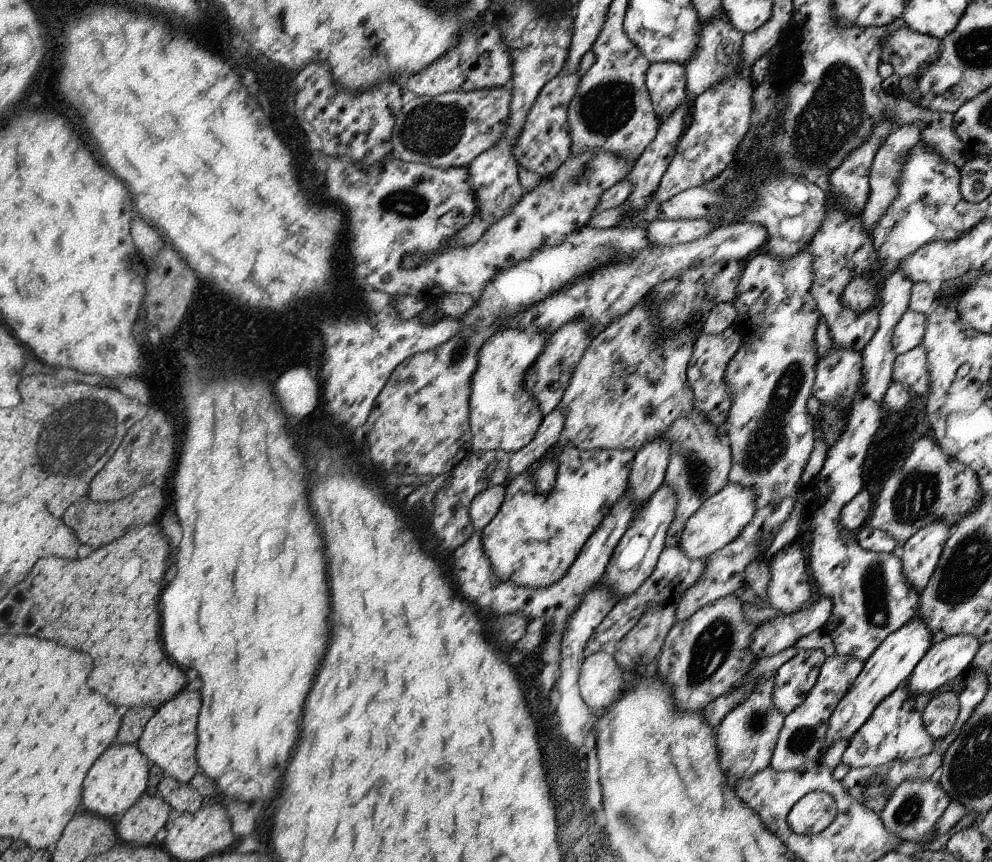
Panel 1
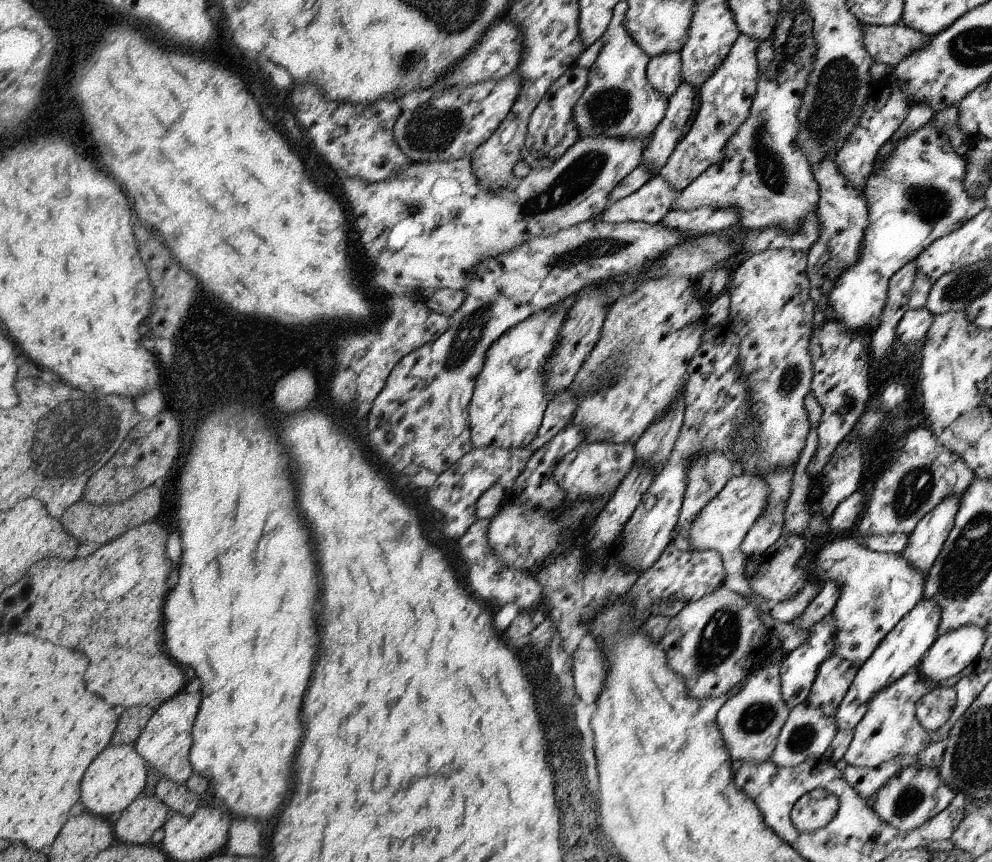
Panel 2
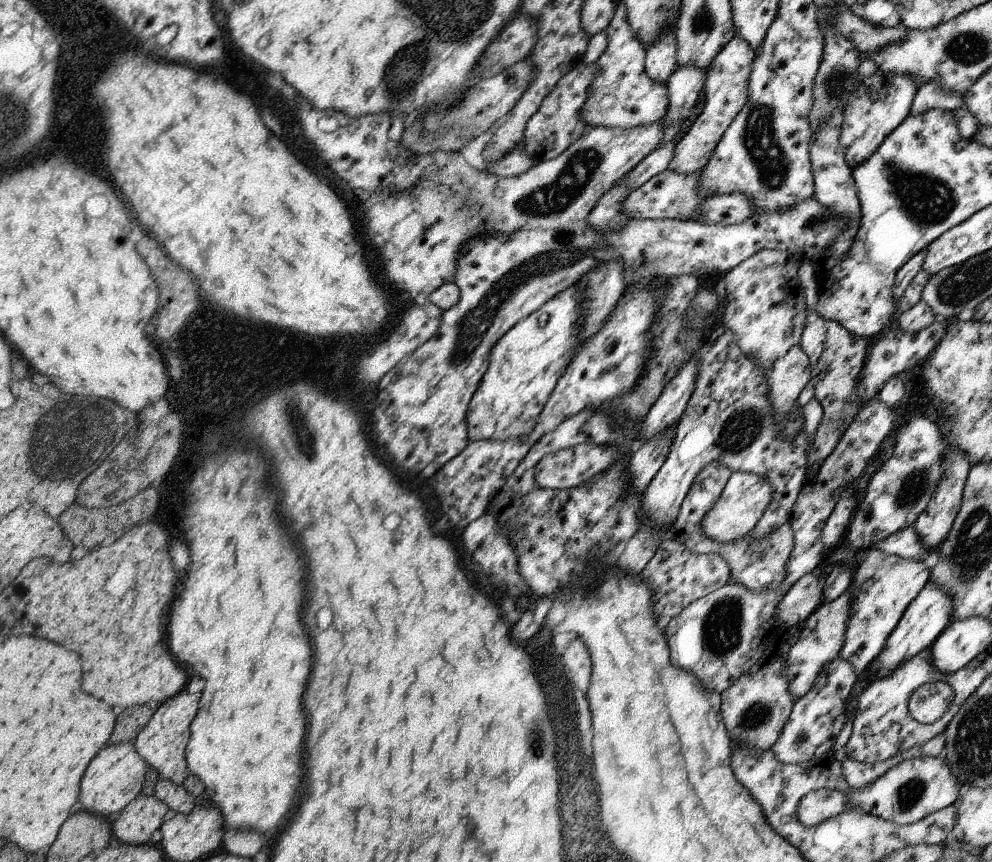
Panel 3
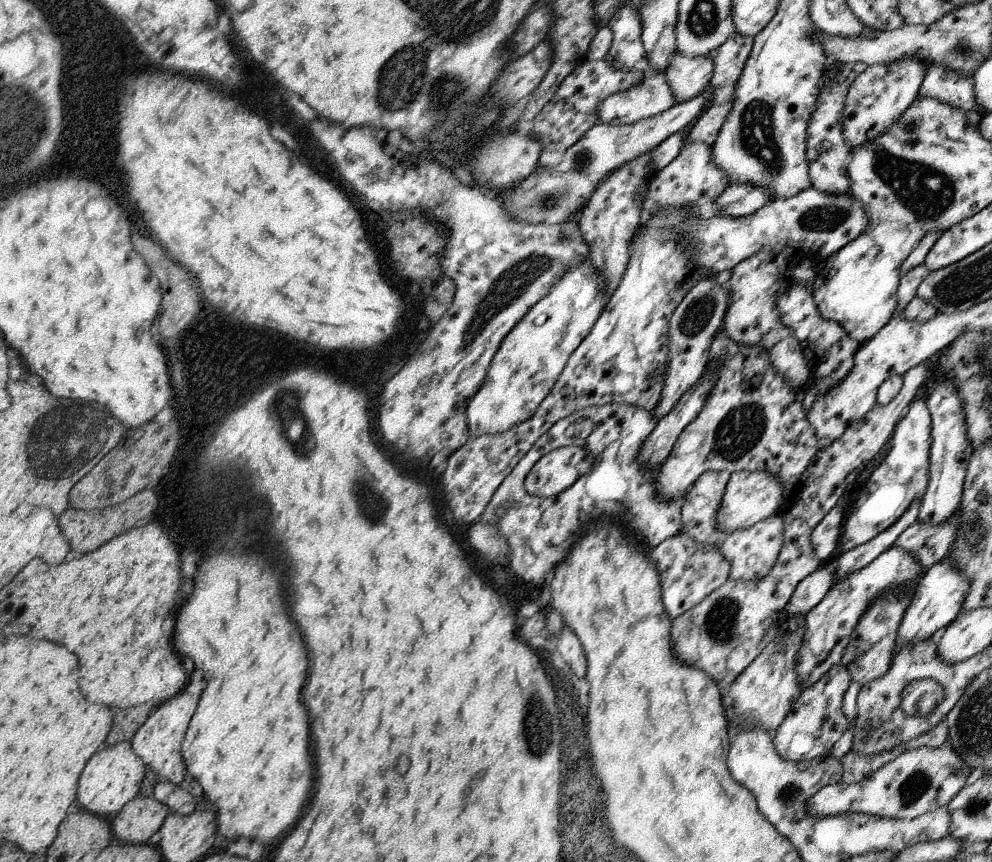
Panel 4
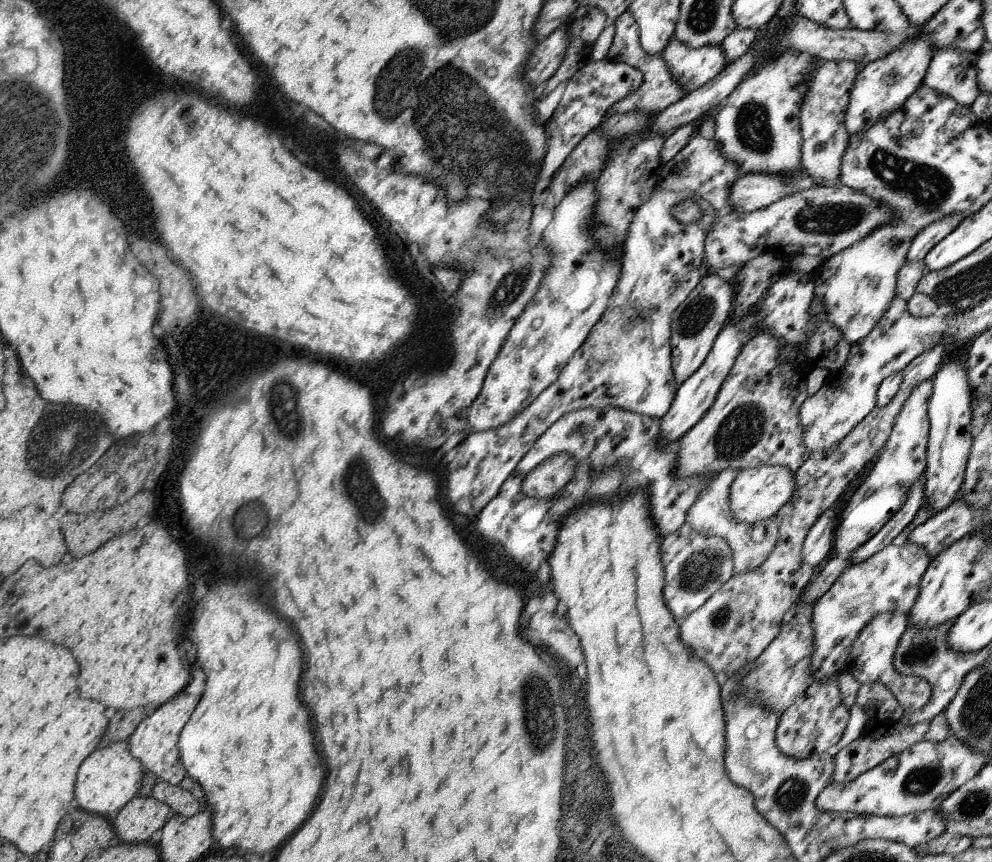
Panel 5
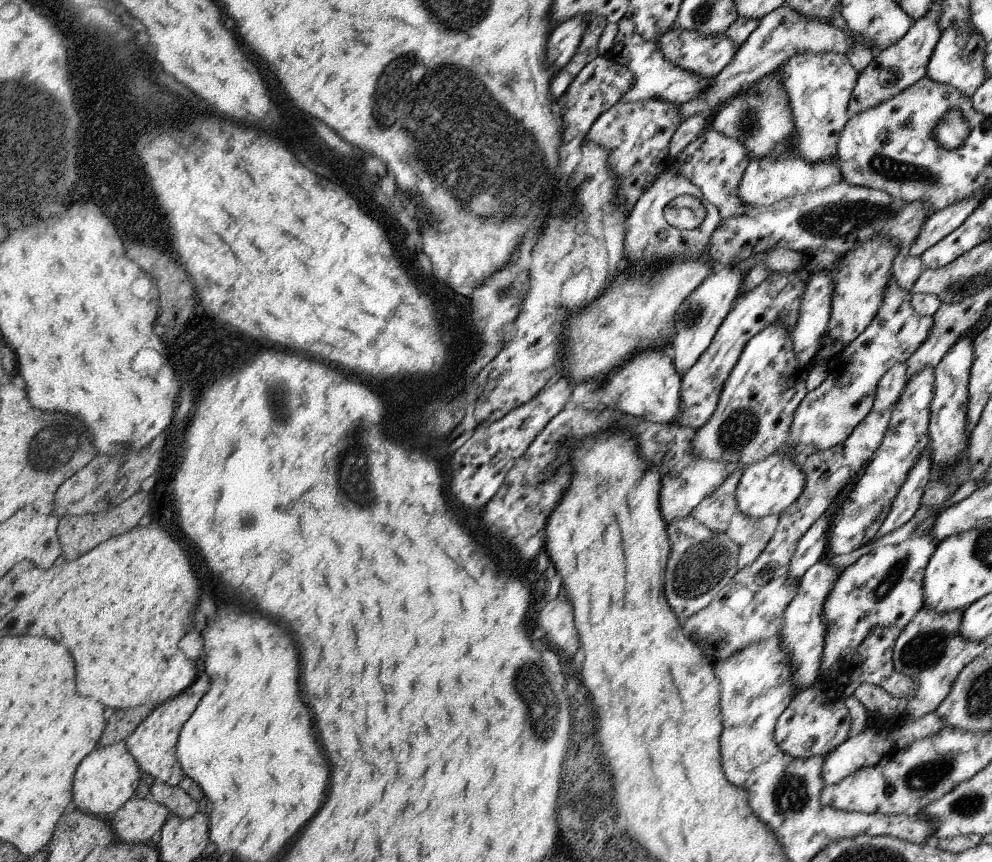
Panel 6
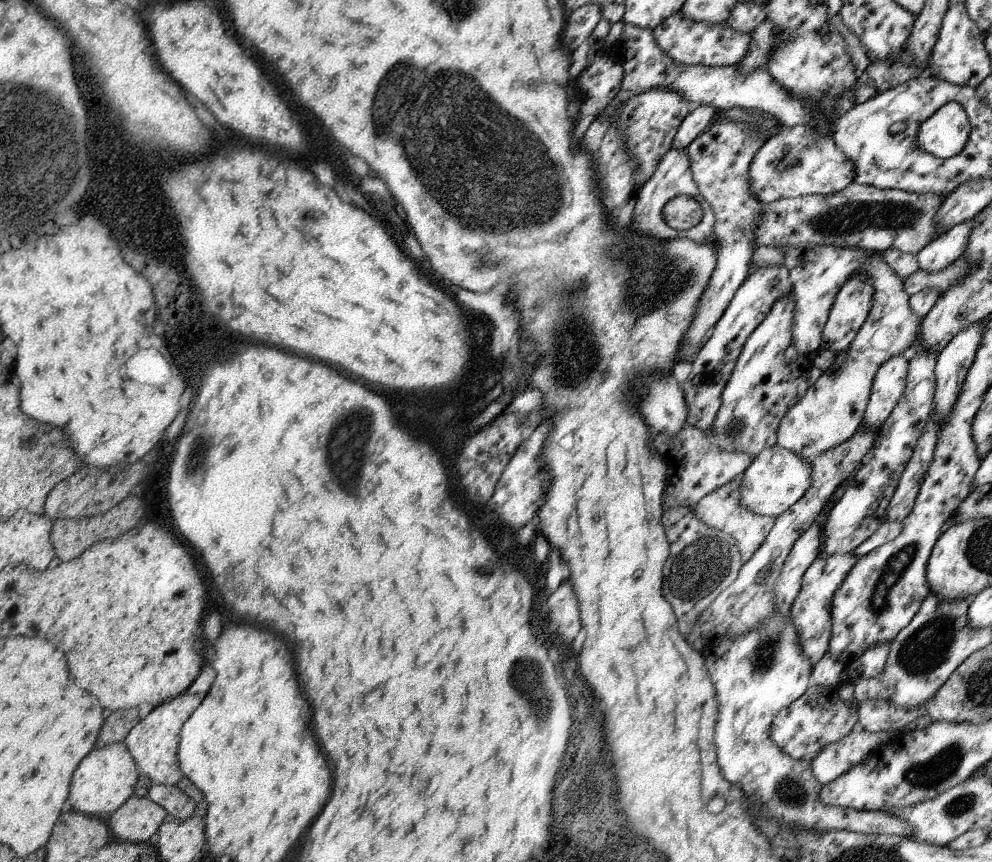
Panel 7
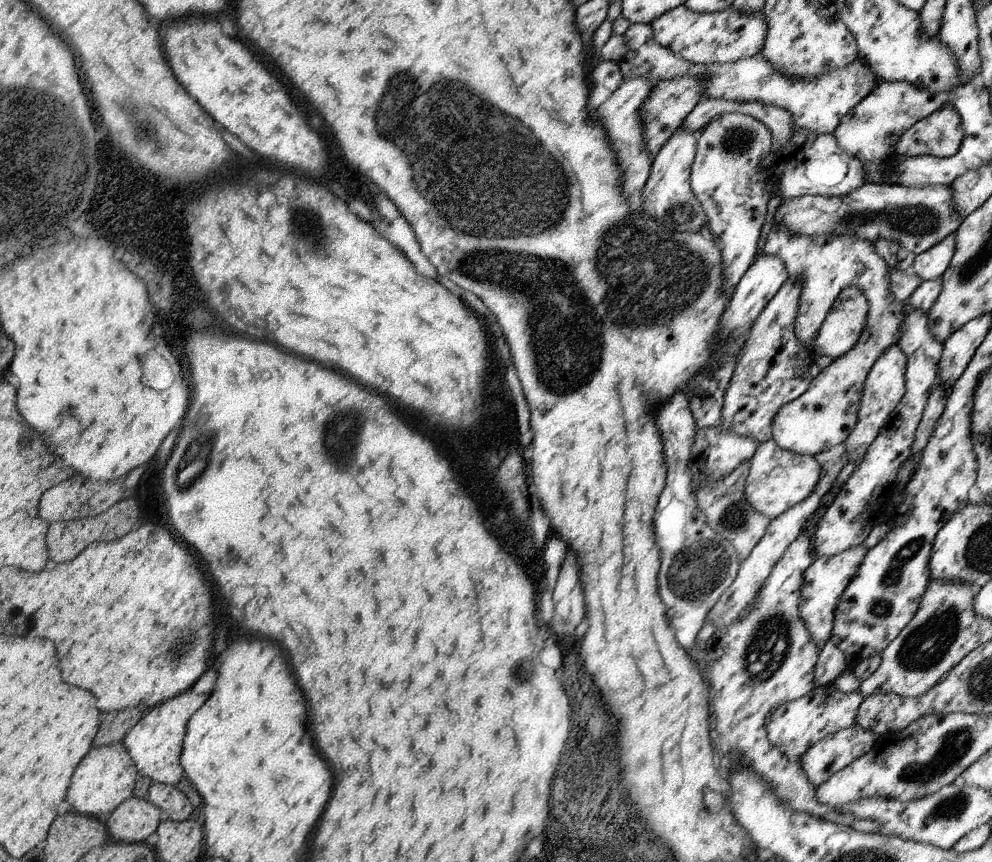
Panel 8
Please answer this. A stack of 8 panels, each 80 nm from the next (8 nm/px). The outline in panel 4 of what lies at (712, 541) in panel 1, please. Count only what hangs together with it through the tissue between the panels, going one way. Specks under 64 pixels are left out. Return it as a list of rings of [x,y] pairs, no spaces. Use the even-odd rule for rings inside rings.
[[[734,471],[727,484],[722,506],[717,516],[717,526],[726,533],[753,530],[761,520],[778,512],[786,496],[783,485],[773,474],[766,471]]]

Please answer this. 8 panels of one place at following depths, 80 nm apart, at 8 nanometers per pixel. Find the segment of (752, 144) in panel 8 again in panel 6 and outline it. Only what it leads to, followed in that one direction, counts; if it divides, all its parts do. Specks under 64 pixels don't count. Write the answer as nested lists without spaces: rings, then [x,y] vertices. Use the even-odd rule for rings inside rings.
[[[713,129],[702,132],[682,152],[671,158],[670,167],[675,174],[682,175],[700,187],[706,204],[714,205],[722,219],[730,219],[747,212],[748,206],[739,197],[738,188],[746,174],[748,163],[747,149],[743,144]],[[738,263],[726,267],[715,268],[712,275],[707,276],[691,295],[679,306],[674,315],[675,323],[673,338],[670,342],[671,354],[676,370],[680,373],[690,370],[698,362],[701,354],[709,348],[720,325],[732,310],[735,300],[742,292],[744,272],[732,270]]]

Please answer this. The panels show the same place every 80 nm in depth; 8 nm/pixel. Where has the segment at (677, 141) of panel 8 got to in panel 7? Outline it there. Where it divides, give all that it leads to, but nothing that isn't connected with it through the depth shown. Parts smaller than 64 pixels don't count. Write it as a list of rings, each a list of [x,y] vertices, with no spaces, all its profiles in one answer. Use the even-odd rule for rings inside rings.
[[[670,149],[660,164],[656,167],[655,173],[648,182],[645,182],[640,190],[638,190],[637,201],[635,204],[634,216],[632,218],[632,230],[640,232],[644,237],[652,239],[662,239],[665,241],[675,241],[676,239],[688,239],[694,243],[706,243],[708,239],[714,238],[715,214],[707,200],[701,196],[699,187],[691,171],[690,154],[685,149]],[[680,195],[690,195],[695,198],[703,208],[703,219],[701,223],[691,229],[685,231],[677,231],[666,224],[662,216],[662,208],[674,197]]]

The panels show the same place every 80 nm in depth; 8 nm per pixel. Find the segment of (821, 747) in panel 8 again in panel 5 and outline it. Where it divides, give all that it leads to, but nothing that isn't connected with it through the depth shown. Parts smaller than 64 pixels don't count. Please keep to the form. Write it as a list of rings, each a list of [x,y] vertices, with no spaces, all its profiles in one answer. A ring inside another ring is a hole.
[[[944,711],[937,714],[932,720],[926,720],[926,722],[923,723],[910,724],[904,728],[895,728],[892,730],[892,735],[888,735],[887,737],[880,737],[879,739],[872,740],[869,736],[862,735],[845,748],[842,748],[842,750],[834,756],[835,774],[832,782],[838,784],[852,782],[857,776],[873,769],[875,766],[883,763],[887,758],[901,753],[903,750],[910,748],[910,746],[917,742],[926,740],[939,743],[946,740],[949,735],[950,726]]]

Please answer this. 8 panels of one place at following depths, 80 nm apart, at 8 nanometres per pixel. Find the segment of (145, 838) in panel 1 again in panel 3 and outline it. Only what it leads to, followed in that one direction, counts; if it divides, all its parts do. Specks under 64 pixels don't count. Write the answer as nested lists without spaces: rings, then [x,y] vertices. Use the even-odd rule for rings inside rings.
[[[136,796],[120,816],[114,818],[117,842],[128,845],[151,843],[154,830],[162,827],[168,805],[154,796]]]

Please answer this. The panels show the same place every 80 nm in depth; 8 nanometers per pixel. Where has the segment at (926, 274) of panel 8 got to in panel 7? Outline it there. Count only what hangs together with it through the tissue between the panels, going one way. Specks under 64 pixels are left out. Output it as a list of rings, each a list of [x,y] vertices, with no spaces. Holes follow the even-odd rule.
[[[974,219],[953,226],[917,253],[920,270],[938,272],[965,254]]]

